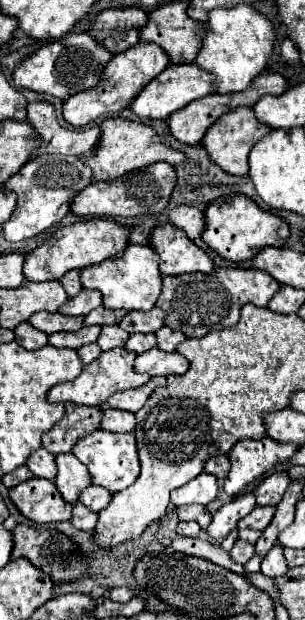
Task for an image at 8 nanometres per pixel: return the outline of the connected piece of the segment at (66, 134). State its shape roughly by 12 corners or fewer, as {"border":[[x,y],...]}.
{"border":[[46,101],[26,105],[40,137],[38,155],[84,155],[100,129],[64,129]]}

